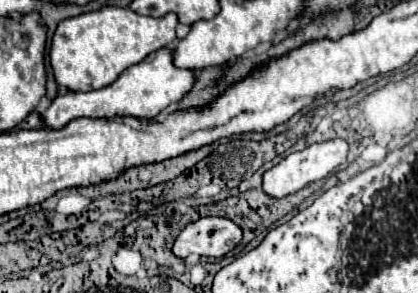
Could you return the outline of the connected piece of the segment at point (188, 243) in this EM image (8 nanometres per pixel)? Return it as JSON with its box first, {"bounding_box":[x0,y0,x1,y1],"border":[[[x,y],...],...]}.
{"bounding_box":[172,217,242,259],"border":[[[202,217],[196,223],[190,223],[174,241],[172,253],[180,259],[186,259],[190,255],[196,257],[224,257],[226,253],[230,253],[242,239],[242,231],[240,227],[226,219],[226,217]]]}

